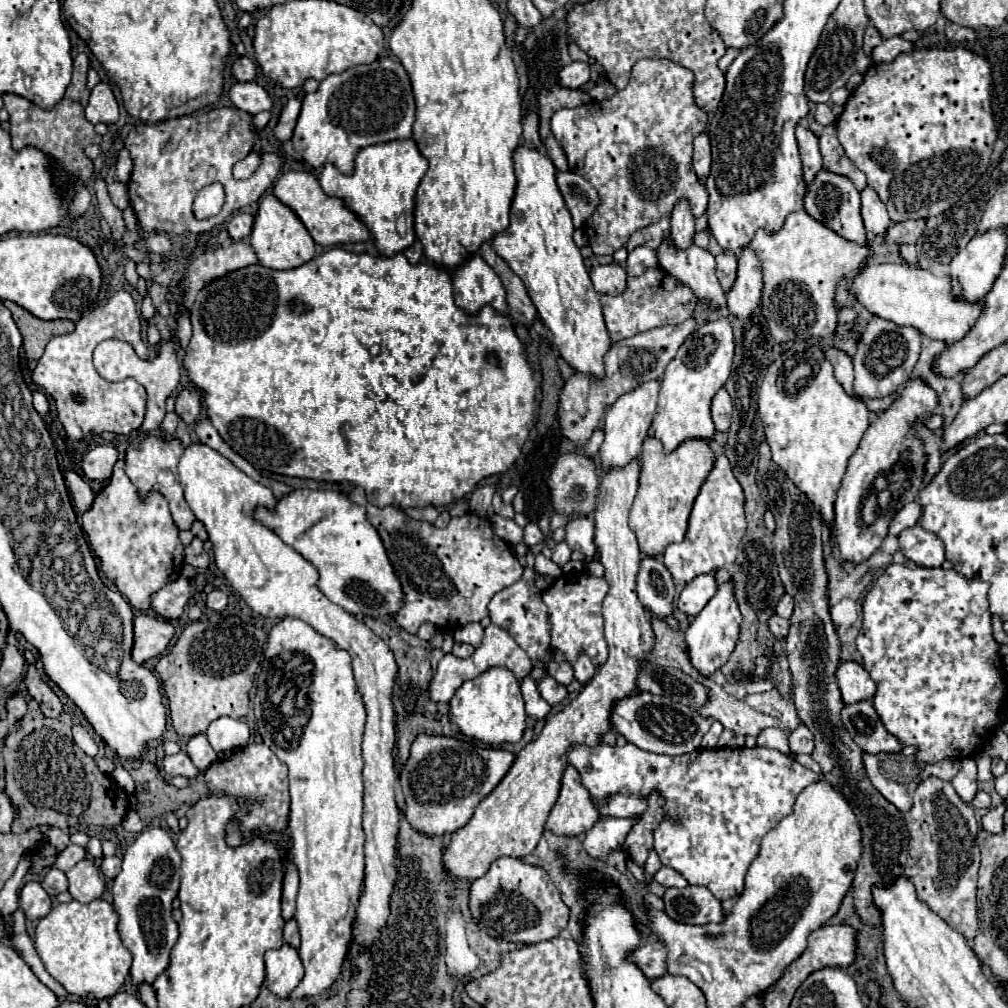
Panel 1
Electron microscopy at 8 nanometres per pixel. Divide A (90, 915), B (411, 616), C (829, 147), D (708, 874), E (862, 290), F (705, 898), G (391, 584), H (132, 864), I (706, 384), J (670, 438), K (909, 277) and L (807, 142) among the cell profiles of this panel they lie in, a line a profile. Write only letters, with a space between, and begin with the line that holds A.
A
B
C
D
E K
F
G
H
I J
L

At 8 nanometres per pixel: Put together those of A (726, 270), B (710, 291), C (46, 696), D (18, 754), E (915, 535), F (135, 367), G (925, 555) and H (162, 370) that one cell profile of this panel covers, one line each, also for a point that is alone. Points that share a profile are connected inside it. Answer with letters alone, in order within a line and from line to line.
A
B
C
D
E G
F H

